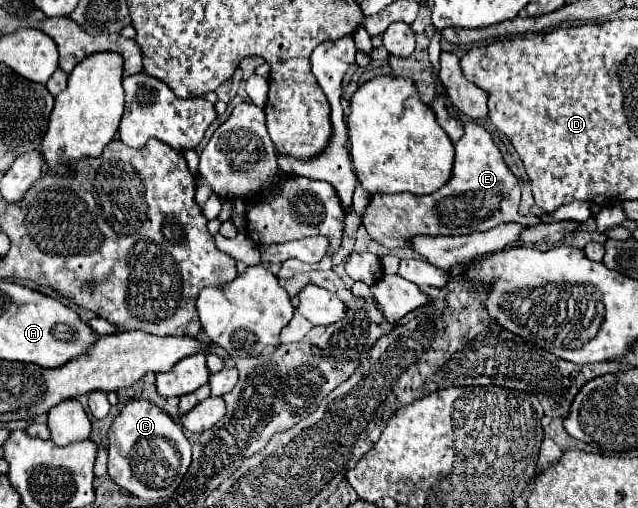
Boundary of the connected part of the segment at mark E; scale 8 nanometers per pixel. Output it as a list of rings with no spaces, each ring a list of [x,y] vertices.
[[[476,122],[464,124],[464,136],[454,144],[456,146],[456,160],[454,160],[454,172],[450,182],[440,188],[438,192],[430,196],[414,196],[410,192],[400,194],[386,194],[386,196],[372,196],[366,210],[364,210],[364,228],[368,234],[380,242],[386,248],[408,248],[408,240],[416,234],[428,234],[428,236],[458,236],[458,234],[472,234],[472,232],[486,232],[498,224],[504,222],[518,222],[523,226],[540,224],[540,219],[535,215],[522,215],[518,212],[520,202],[520,184],[516,176],[508,170],[504,164],[504,158],[494,144],[492,136],[478,126]]]

